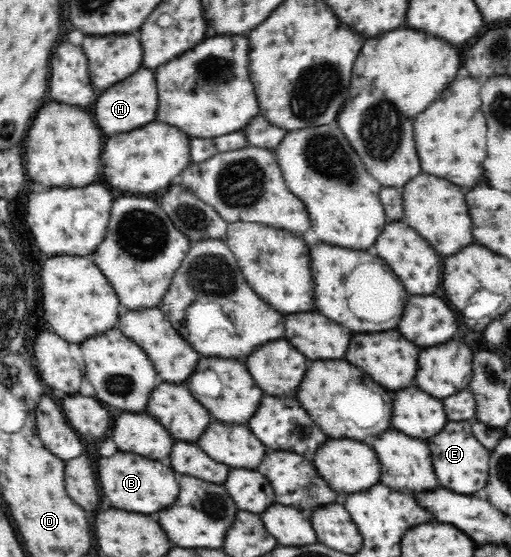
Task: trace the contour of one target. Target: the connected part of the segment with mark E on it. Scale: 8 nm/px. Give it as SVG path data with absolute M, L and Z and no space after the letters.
M448 422L446 430L442 430L442 434L436 434L428 442L430 442L430 450L434 450L434 468L436 468L440 486L456 494L474 494L486 486L491 450L470 432L470 426L462 428L460 422Z

